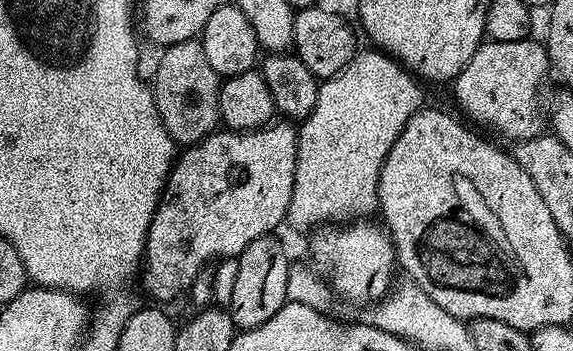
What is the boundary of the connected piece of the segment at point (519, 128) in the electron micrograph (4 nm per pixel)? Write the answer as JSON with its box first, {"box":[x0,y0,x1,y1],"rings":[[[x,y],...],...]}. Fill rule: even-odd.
{"box":[453,40,553,143],"rings":[[[484,40],[477,51],[473,51],[473,59],[465,63],[453,82],[455,101],[460,109],[458,112],[468,113],[476,121],[476,126],[488,125],[496,129],[511,143],[540,136],[544,132],[543,124],[546,126],[549,121],[545,105],[543,109],[542,89],[547,81],[547,72],[550,74],[553,66],[547,56],[546,44],[535,40],[513,43]]]}

